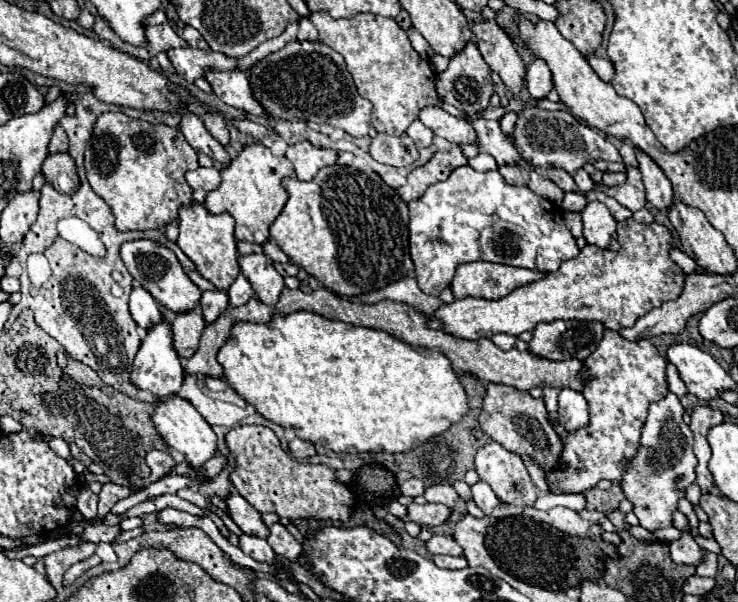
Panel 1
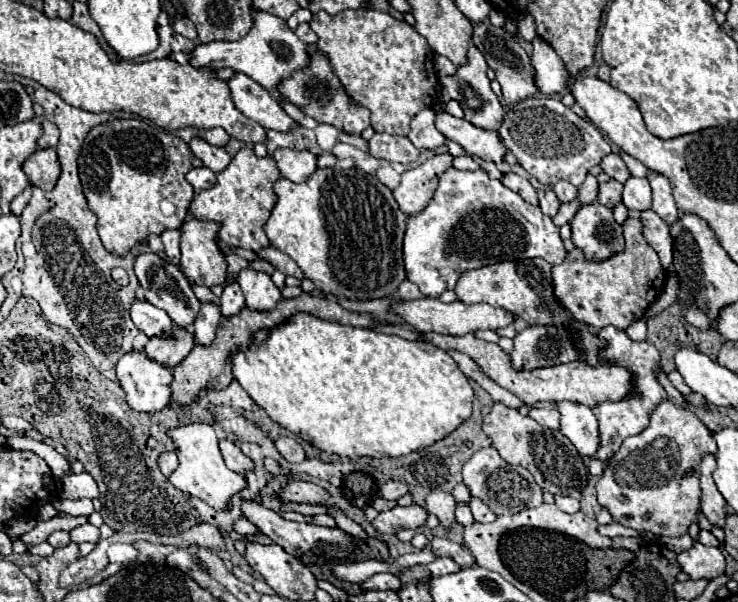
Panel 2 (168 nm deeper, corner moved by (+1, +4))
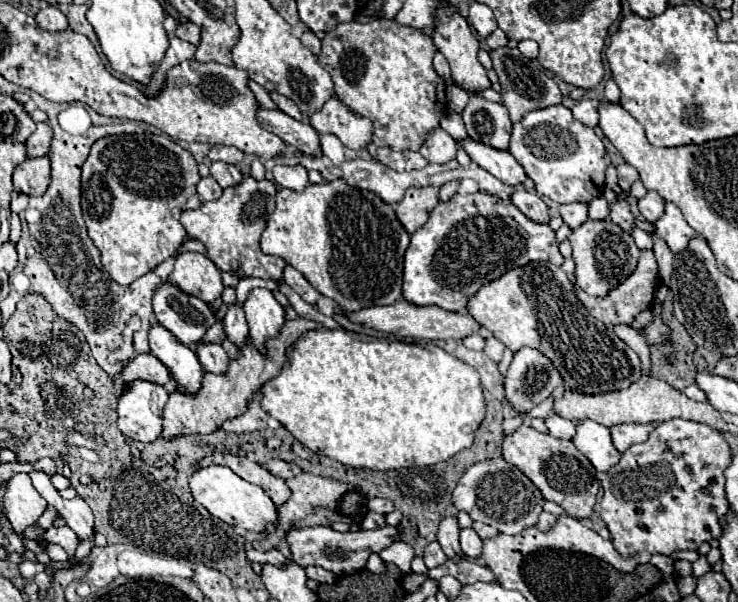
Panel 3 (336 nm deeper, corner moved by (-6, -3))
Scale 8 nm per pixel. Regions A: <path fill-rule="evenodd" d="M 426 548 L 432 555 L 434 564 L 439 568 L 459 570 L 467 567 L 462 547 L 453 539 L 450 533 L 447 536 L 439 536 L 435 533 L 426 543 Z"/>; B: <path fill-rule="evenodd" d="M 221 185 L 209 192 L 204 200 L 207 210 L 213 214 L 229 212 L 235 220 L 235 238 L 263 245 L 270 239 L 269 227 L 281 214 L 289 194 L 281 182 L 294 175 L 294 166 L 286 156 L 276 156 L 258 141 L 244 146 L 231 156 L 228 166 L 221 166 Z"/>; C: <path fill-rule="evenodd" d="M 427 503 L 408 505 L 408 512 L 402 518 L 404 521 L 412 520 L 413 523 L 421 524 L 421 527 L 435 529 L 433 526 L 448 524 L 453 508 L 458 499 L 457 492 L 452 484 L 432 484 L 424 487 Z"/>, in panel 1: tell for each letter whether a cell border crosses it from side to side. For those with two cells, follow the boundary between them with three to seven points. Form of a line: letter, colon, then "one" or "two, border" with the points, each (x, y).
A: two, border (432, 555), (448, 554), (463, 555)
B: one
C: two, border (427, 502), (444, 503), (452, 509)

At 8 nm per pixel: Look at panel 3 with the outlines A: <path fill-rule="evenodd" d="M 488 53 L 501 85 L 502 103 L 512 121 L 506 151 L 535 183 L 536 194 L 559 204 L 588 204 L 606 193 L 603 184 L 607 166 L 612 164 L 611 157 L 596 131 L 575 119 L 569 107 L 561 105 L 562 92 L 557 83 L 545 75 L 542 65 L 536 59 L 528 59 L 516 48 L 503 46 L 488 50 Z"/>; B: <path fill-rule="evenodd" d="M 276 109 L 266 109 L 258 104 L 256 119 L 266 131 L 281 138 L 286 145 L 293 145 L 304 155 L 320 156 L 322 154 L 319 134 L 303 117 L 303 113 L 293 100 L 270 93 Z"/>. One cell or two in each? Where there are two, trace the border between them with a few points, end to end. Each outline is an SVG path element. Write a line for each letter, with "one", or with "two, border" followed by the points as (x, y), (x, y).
A: two, border (560, 104), (557, 103), (551, 106), (528, 110), (512, 124)
B: two, border (277, 108), (297, 120), (305, 120)

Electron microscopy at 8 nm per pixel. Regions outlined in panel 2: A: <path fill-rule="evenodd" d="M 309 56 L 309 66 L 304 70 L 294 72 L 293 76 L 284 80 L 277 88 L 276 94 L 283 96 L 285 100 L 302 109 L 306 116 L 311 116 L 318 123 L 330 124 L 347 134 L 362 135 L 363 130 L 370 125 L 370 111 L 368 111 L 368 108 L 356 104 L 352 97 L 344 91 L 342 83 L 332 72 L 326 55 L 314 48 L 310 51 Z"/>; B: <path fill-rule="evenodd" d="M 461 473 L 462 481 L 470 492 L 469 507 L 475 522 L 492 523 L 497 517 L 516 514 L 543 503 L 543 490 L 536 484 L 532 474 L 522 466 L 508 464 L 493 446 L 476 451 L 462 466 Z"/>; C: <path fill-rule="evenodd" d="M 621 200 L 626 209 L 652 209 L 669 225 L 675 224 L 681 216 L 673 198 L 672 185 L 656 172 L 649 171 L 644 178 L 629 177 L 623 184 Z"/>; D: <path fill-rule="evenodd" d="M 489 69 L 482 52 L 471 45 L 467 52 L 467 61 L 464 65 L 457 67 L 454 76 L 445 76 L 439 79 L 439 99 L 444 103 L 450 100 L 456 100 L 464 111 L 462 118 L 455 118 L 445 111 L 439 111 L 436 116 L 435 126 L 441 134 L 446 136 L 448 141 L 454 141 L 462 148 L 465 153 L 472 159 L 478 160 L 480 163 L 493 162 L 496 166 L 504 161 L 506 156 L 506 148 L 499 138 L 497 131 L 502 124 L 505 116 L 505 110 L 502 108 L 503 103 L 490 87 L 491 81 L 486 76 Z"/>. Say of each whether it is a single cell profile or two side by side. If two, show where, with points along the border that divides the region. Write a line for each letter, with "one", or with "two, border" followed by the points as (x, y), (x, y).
A: one
B: two, border (471, 497), (477, 497), (496, 517)
C: two, border (647, 176), (652, 192), (651, 208)
D: two, border (462, 117), (478, 127), (496, 131)

